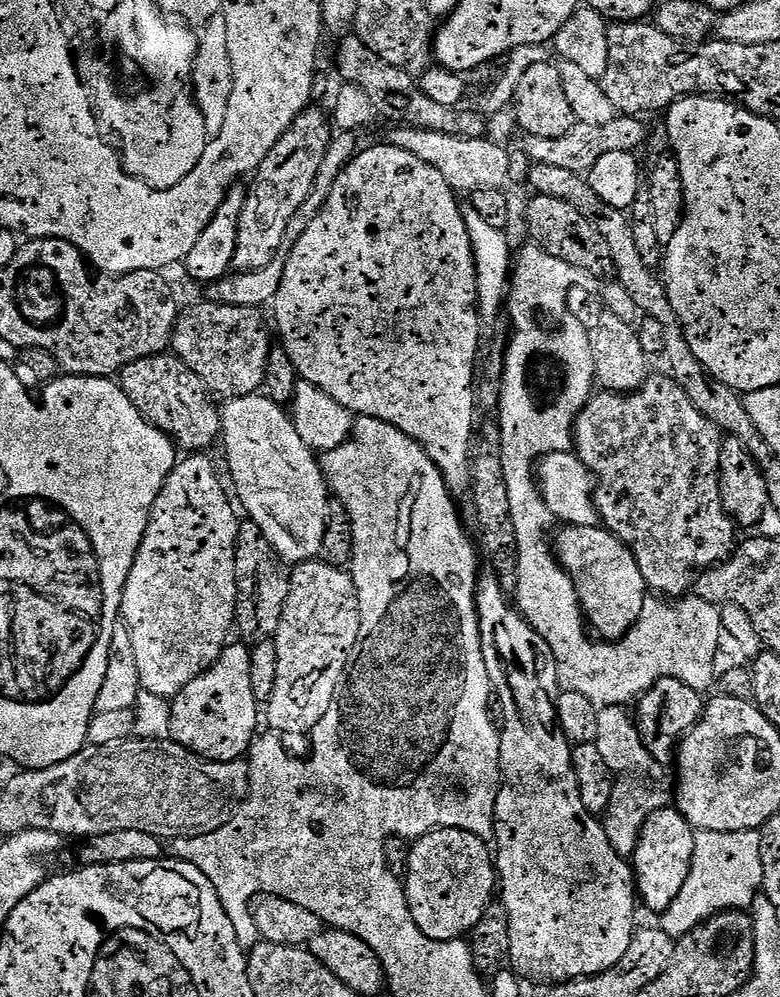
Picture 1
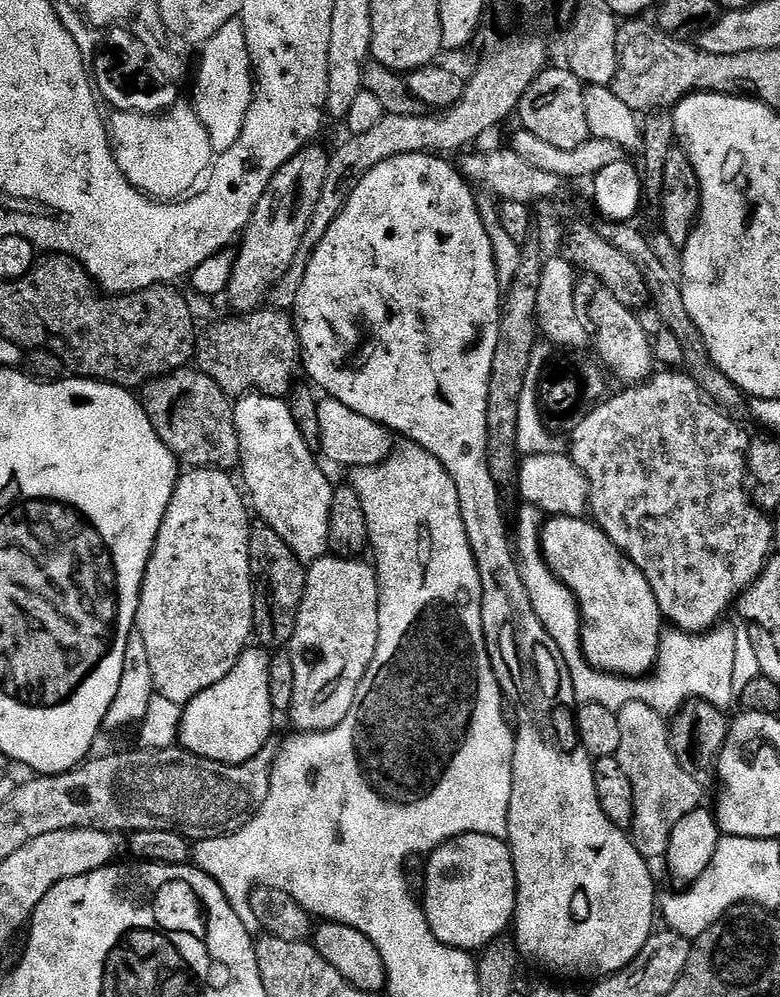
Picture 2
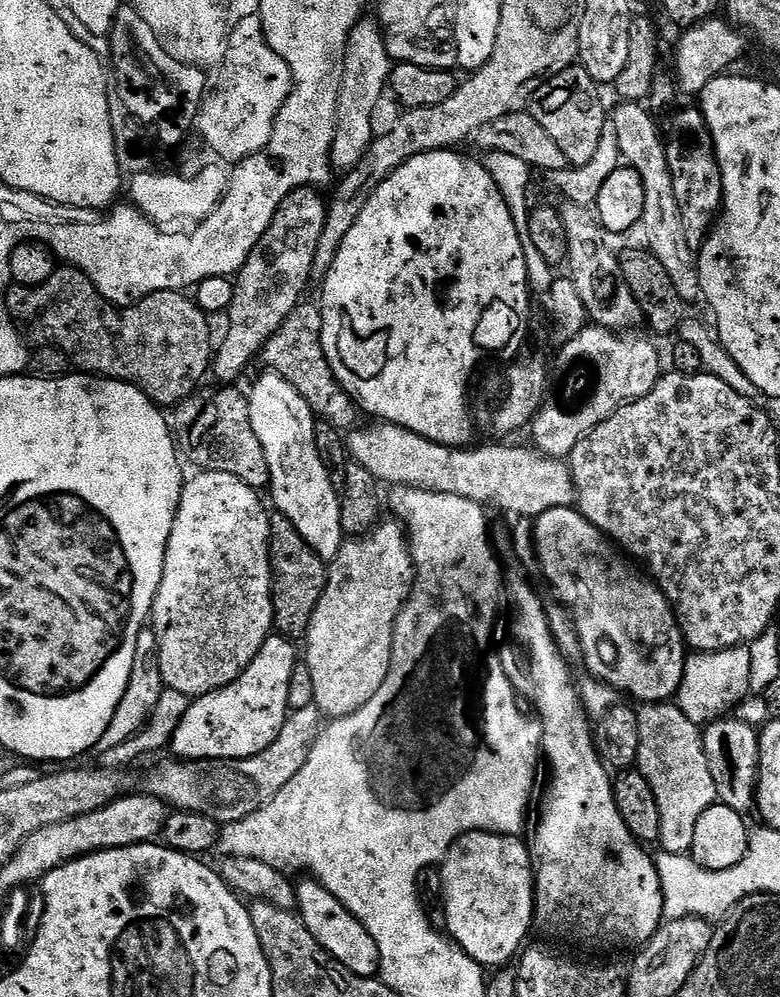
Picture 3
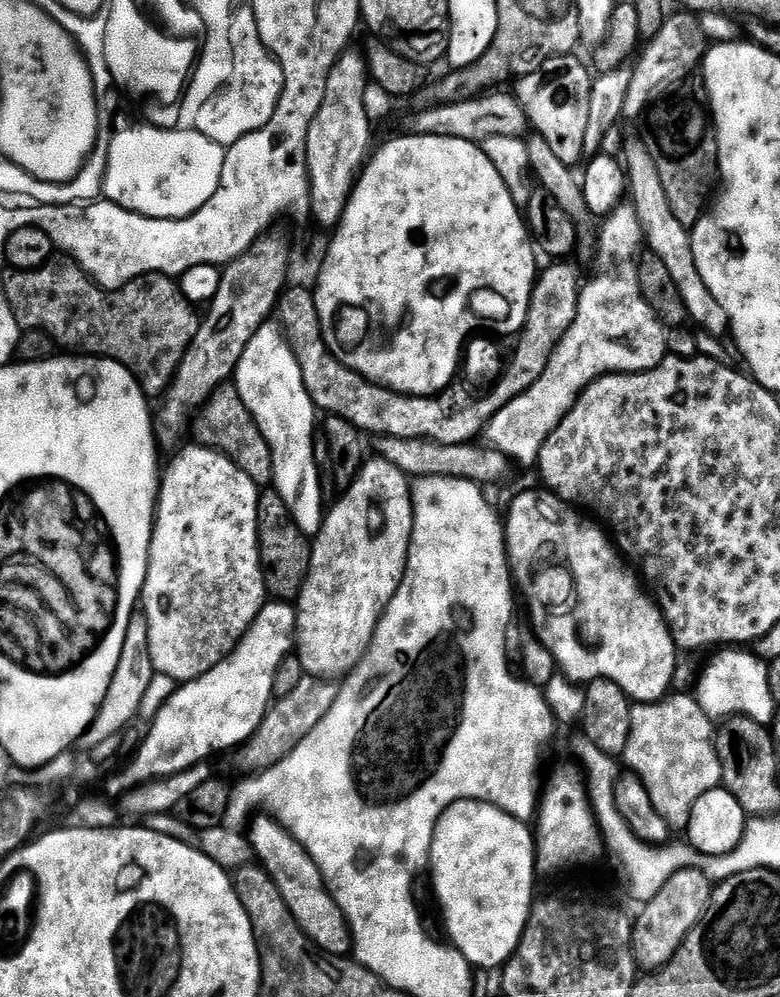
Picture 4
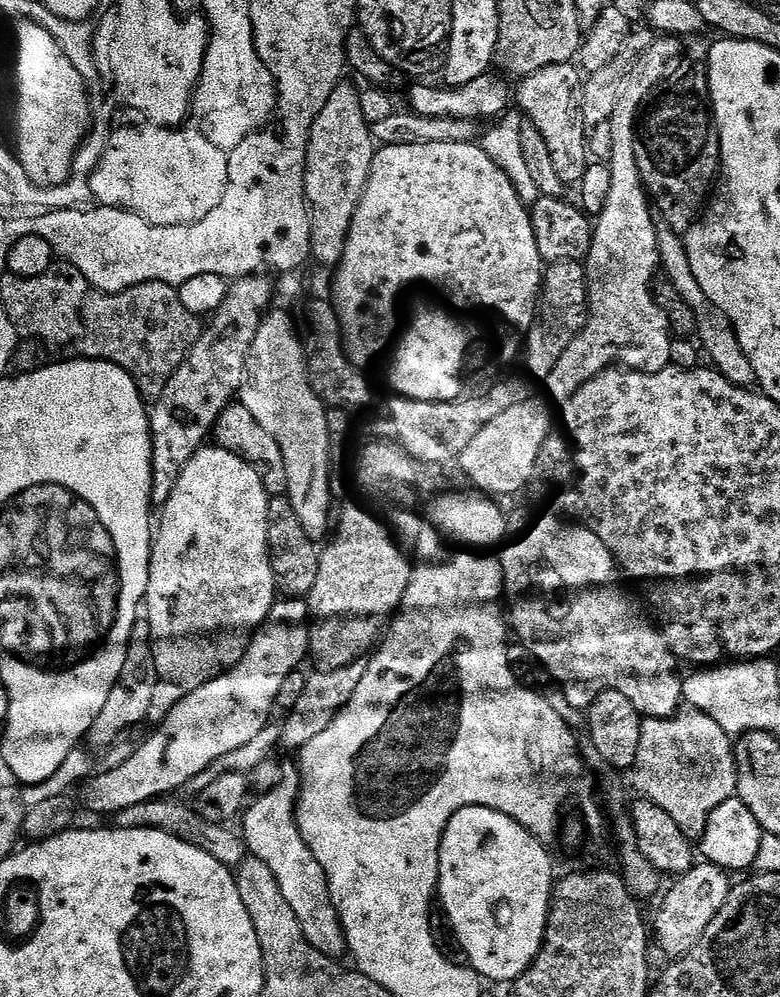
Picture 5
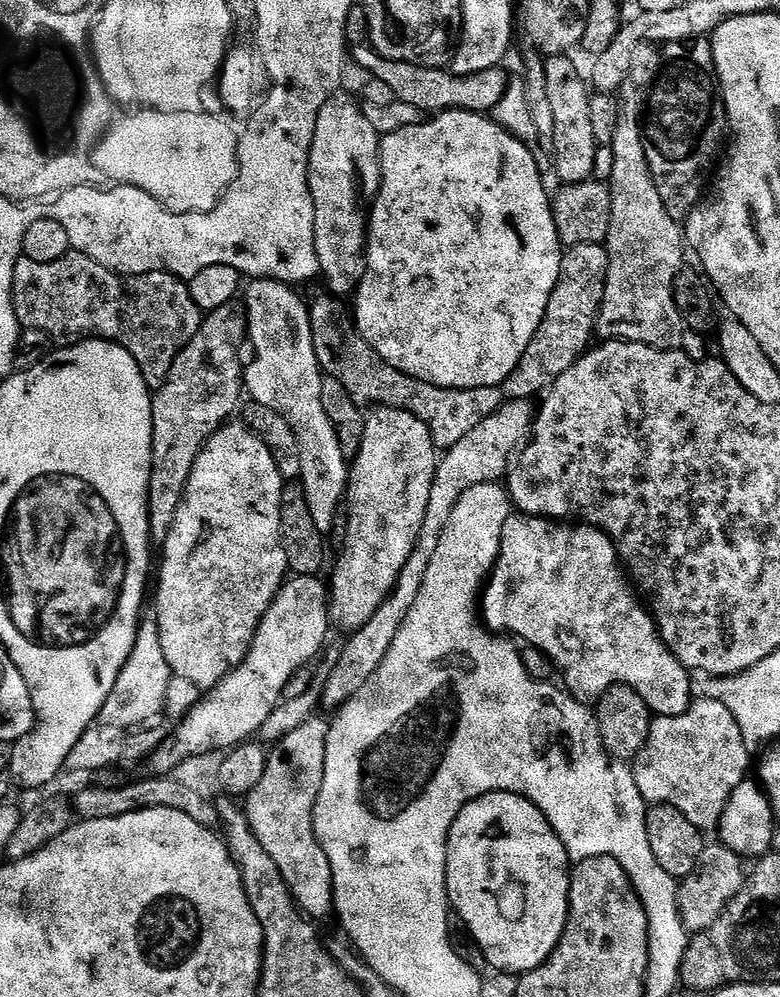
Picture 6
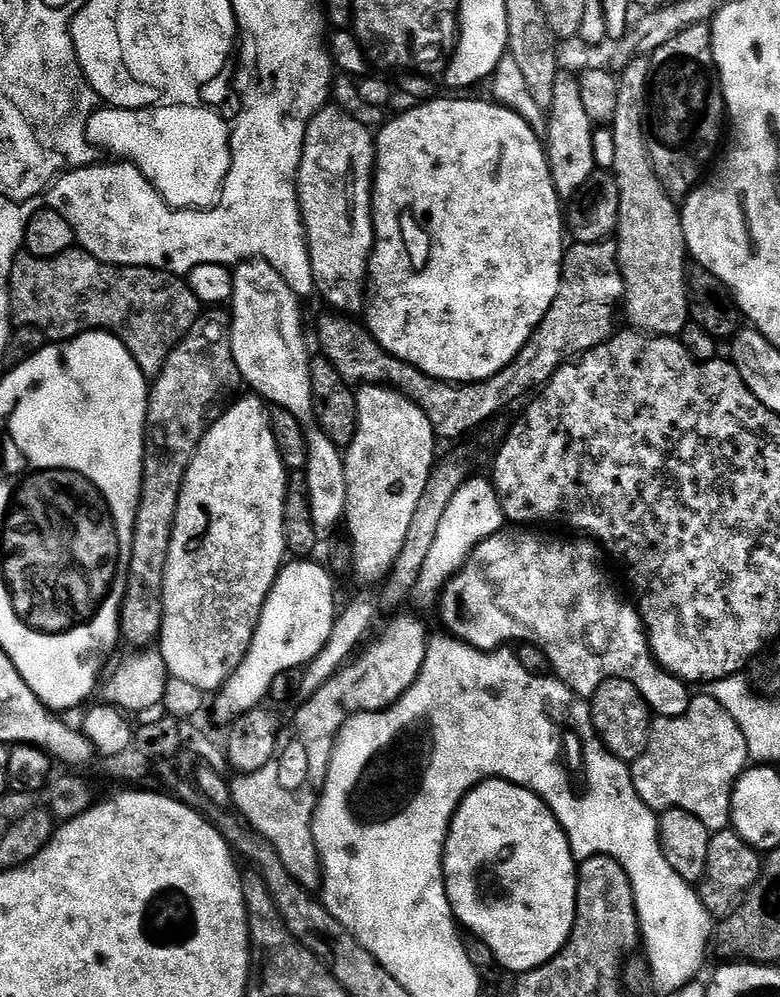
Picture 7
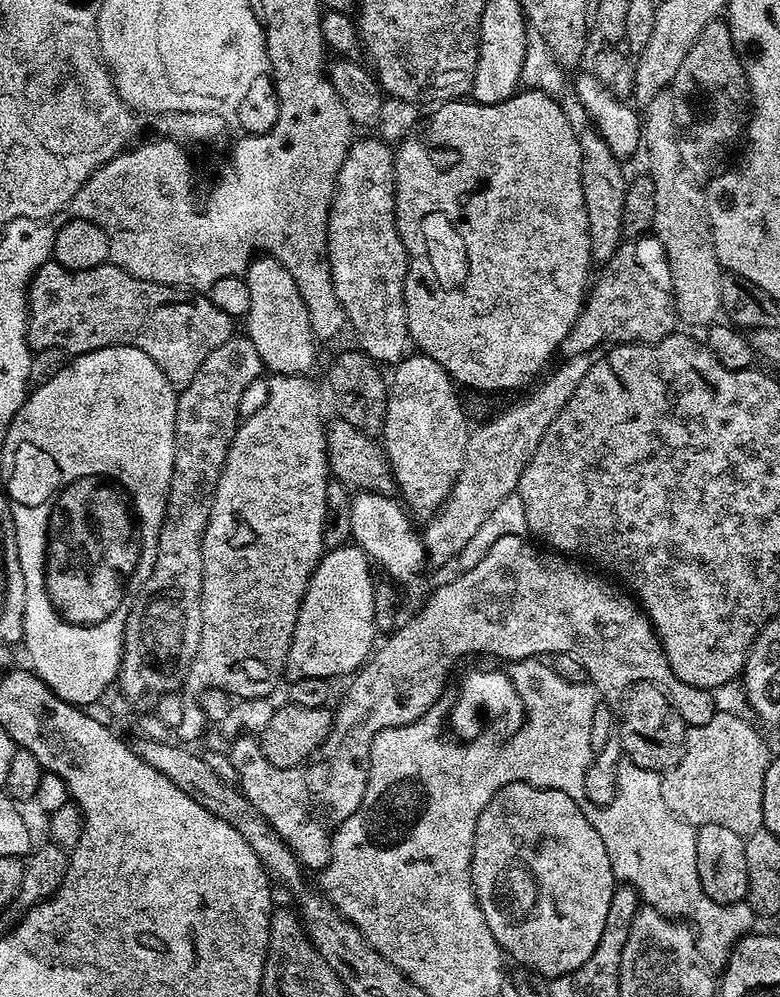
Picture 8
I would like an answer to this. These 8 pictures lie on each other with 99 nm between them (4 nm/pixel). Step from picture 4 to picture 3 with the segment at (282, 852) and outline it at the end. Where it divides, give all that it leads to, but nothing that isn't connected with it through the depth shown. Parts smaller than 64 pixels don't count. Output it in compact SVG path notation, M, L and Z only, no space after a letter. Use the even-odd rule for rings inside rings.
M304 878L301 884L299 882L295 885L295 891L299 919L304 929L316 939L318 946L322 946L324 952L333 956L339 964L343 964L351 972L356 972L354 956L360 956L362 968L358 969L358 975L371 977L377 971L380 955L378 946L374 946L370 934L366 934L364 927L329 892L325 891L323 883L312 878Z

